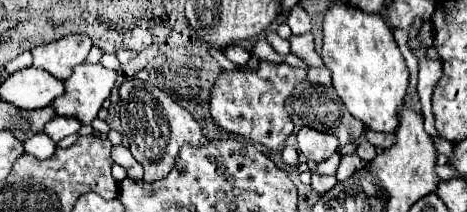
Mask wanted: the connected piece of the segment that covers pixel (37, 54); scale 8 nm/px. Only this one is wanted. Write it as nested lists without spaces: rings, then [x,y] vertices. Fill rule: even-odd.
[[[71,34],[49,44],[41,44],[31,50],[33,66],[43,68],[59,80],[71,76],[71,70],[85,62],[91,50],[91,38],[87,34]]]

